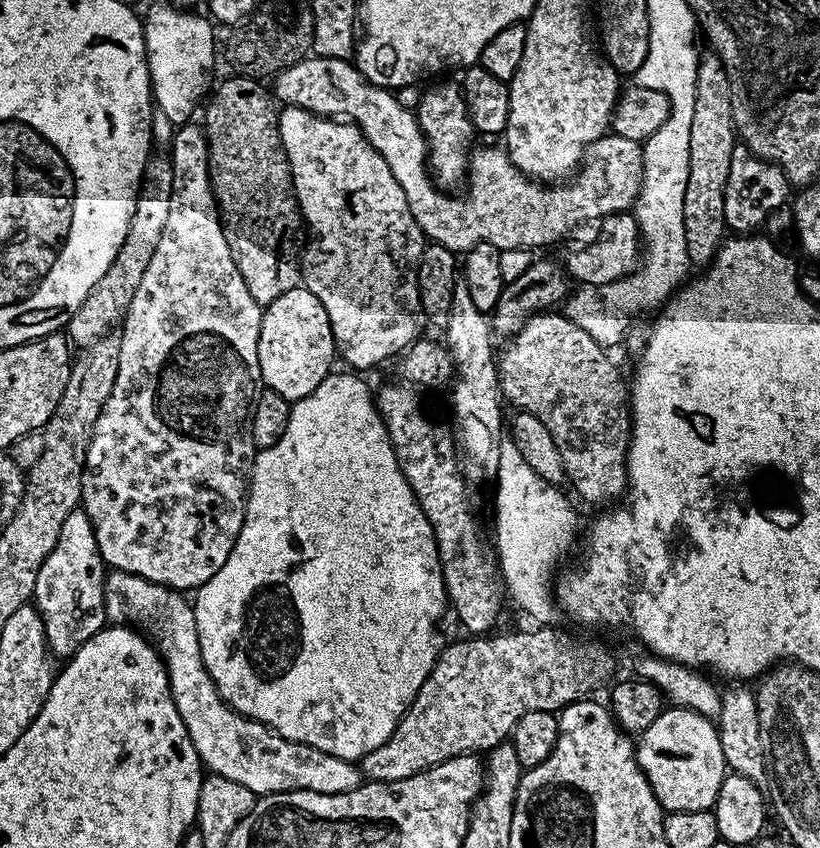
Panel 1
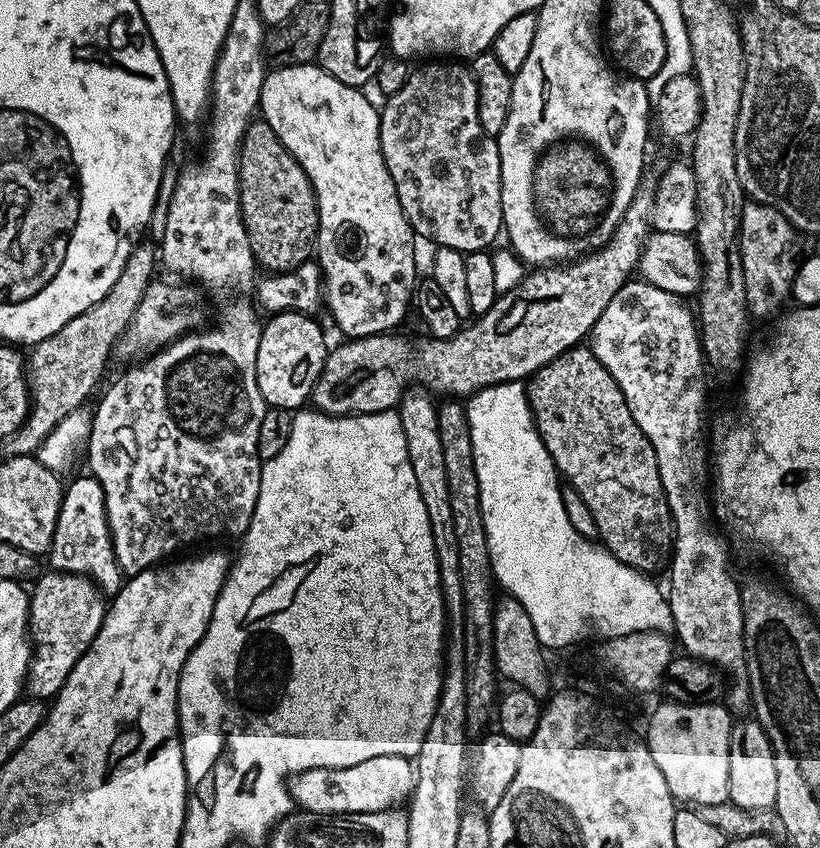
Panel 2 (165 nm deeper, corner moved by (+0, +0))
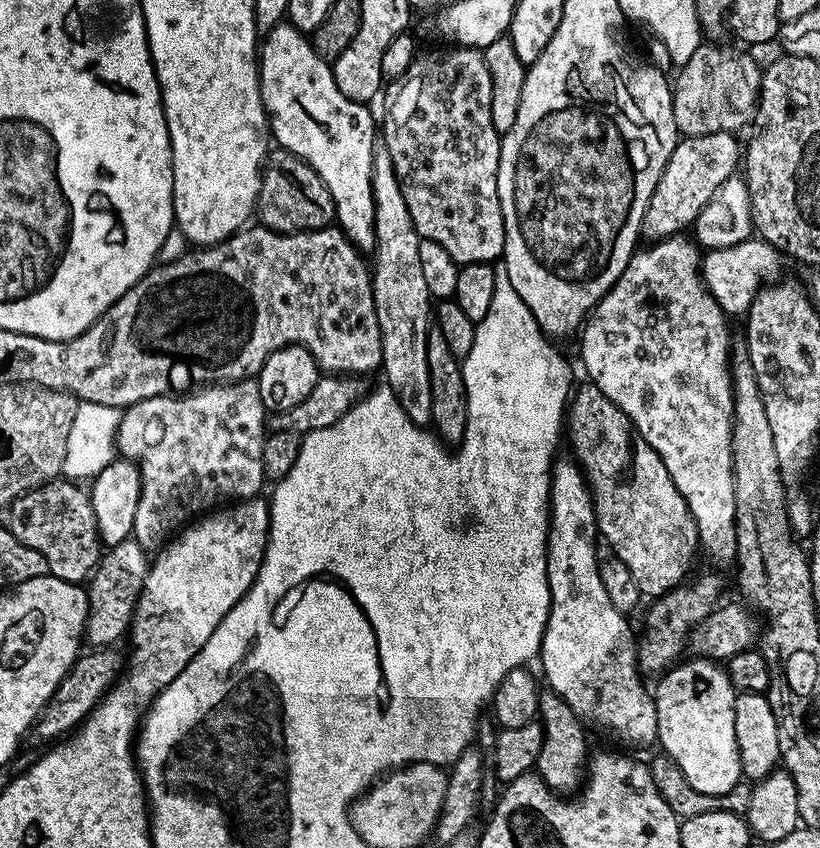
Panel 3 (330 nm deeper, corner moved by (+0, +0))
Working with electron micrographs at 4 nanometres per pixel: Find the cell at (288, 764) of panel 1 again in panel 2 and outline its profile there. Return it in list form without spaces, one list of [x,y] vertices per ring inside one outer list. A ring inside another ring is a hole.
[[[383,756],[382,758],[366,758],[366,762],[358,762],[358,766],[349,768],[308,768],[288,780],[288,792],[292,795],[293,805],[297,809],[323,816],[338,814],[362,814],[363,812],[382,812],[387,808],[403,805],[411,797],[416,785],[416,769],[413,761],[406,756]]]

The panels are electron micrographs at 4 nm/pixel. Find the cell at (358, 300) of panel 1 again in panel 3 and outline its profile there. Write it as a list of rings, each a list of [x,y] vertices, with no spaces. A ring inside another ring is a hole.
[[[281,22],[275,24],[270,31],[263,33],[262,43],[258,48],[258,71],[260,73],[260,97],[264,103],[264,113],[268,116],[268,127],[270,136],[273,141],[276,140],[281,149],[286,152],[293,152],[300,160],[305,160],[308,165],[318,174],[318,178],[322,178],[322,182],[326,182],[326,190],[330,190],[330,198],[334,198],[334,206],[336,207],[335,223],[340,231],[345,232],[348,241],[359,248],[361,253],[368,254],[376,247],[376,211],[374,210],[374,194],[372,193],[372,159],[378,147],[378,120],[372,117],[372,108],[366,104],[359,104],[350,98],[346,98],[346,94],[342,94],[342,90],[338,90],[338,82],[334,82],[334,74],[332,73],[331,63],[322,58],[318,58],[318,54],[312,48],[311,39],[305,33],[299,32],[293,24]]]

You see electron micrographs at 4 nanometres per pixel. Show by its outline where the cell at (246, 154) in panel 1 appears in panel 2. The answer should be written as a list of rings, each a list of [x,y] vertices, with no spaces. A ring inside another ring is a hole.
[[[262,118],[253,119],[240,143],[240,209],[250,238],[252,257],[265,273],[295,272],[298,266],[309,263],[316,232],[320,228],[316,195],[300,163],[290,155],[286,146],[282,146],[278,134],[274,134]]]

